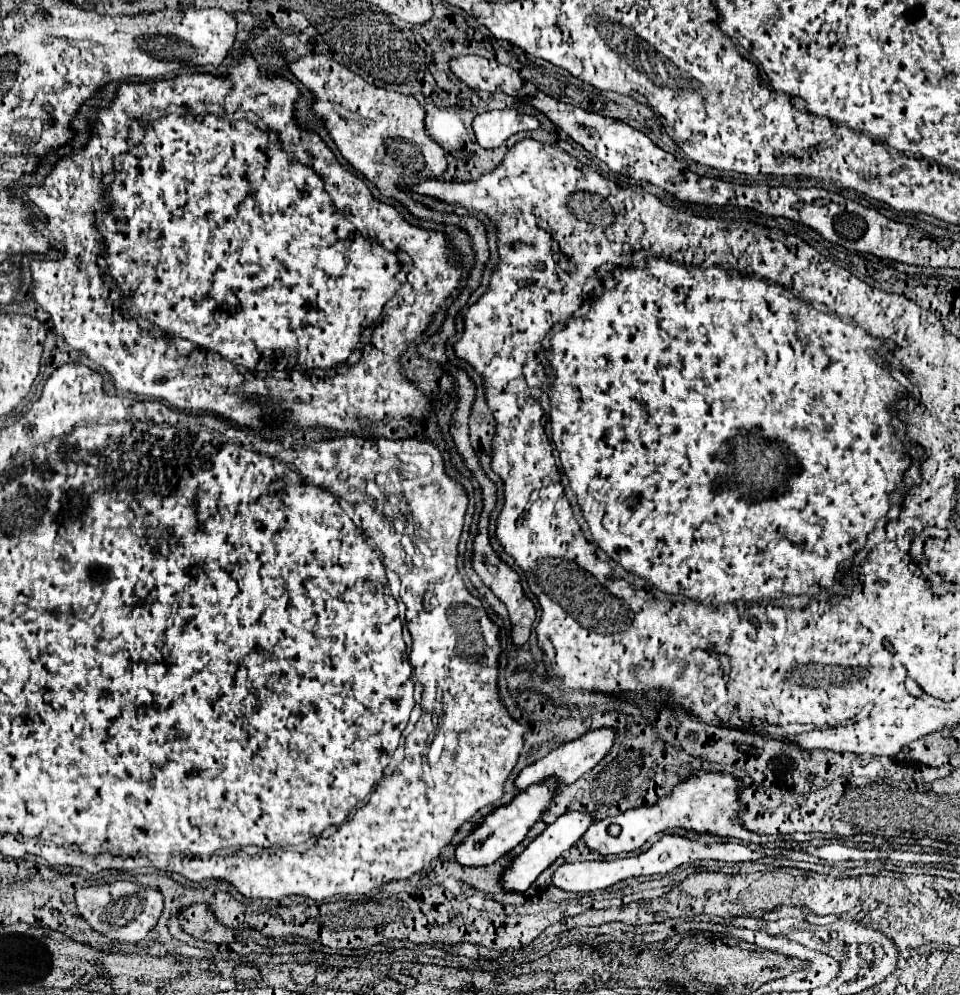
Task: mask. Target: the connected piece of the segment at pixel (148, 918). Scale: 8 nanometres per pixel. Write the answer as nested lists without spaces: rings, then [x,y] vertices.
[[[130,881],[84,887],[84,889],[78,889],[74,897],[76,897],[78,911],[90,923],[92,929],[104,933],[110,939],[118,939],[126,943],[142,941],[146,933],[150,933],[156,927],[164,911],[164,897],[158,889],[144,887],[140,883],[130,883]]]

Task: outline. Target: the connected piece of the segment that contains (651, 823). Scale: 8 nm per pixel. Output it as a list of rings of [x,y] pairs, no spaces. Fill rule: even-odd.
[[[694,771],[690,777],[686,777],[684,781],[680,781],[670,795],[662,797],[660,801],[656,801],[650,807],[636,807],[636,809],[628,809],[616,817],[606,817],[602,821],[596,821],[582,837],[582,841],[592,849],[598,851],[600,855],[620,855],[620,853],[630,853],[640,849],[650,837],[654,837],[656,833],[674,829],[674,827],[684,827],[688,831],[696,831],[696,833],[716,833],[722,837],[738,837],[744,841],[752,841],[752,843],[766,843],[770,839],[778,839],[778,837],[770,837],[770,835],[758,835],[752,833],[744,827],[742,819],[740,819],[740,805],[738,805],[738,797],[740,793],[746,789],[746,785],[742,783],[742,779],[730,775],[730,773],[718,773],[718,771]],[[610,825],[620,825],[620,833],[618,835],[610,835],[608,827]]]

